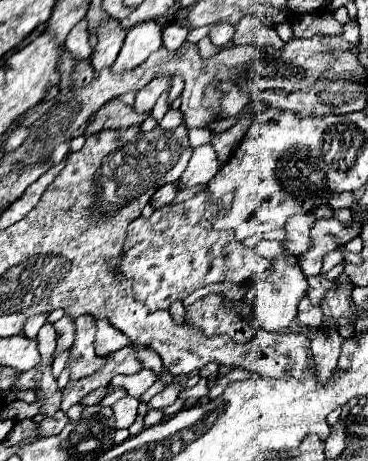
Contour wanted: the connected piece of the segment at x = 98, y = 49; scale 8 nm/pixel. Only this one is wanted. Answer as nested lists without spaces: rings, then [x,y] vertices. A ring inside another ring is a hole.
[[[105,17],[97,29],[93,29],[95,37],[97,37],[97,45],[95,45],[95,51],[93,51],[93,57],[91,57],[91,65],[95,69],[95,73],[99,69],[105,69],[105,67],[111,67],[121,51],[121,45],[125,41],[125,35],[127,35],[127,29],[121,27],[119,19],[113,19],[113,17]]]

